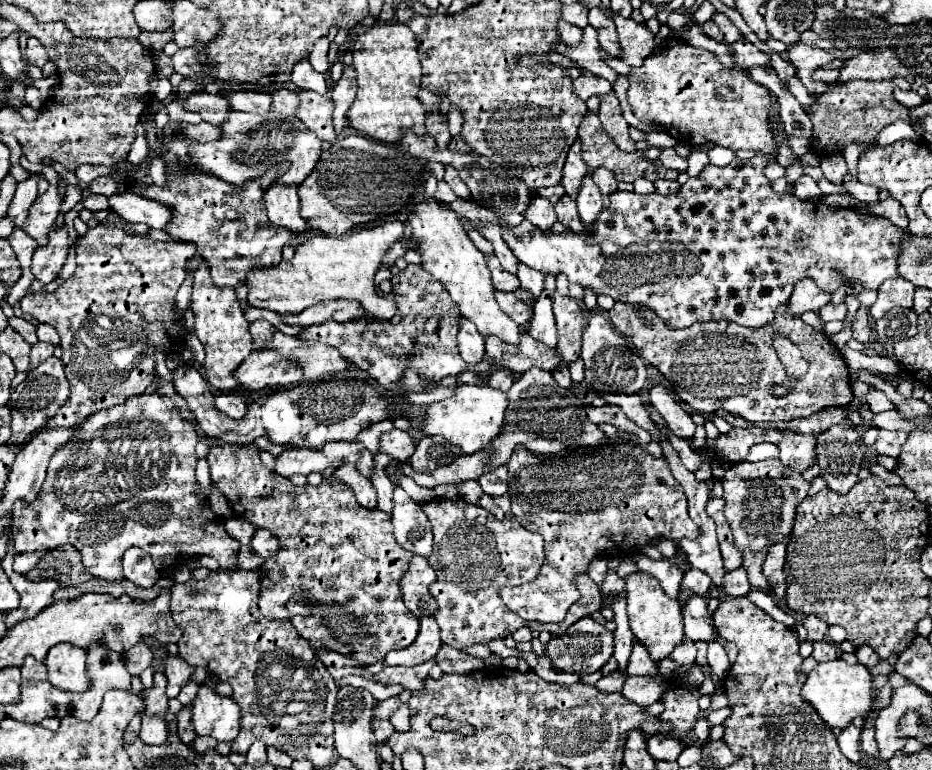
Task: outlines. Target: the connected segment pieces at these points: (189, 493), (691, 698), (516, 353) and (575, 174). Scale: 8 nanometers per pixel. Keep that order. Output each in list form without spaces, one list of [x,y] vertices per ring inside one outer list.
[[[157,393],[133,395],[123,405],[89,415],[89,419],[79,425],[71,441],[53,453],[47,479],[37,501],[29,507],[17,501],[13,509],[15,571],[25,575],[39,565],[47,551],[63,545],[73,545],[81,553],[85,569],[93,577],[109,583],[123,579],[121,557],[129,547],[147,551],[157,569],[175,565],[181,555],[211,555],[223,569],[237,567],[241,543],[227,533],[223,519],[215,515],[195,479],[197,441],[195,421],[183,419],[177,405],[169,397]]]
[[[681,685],[675,687],[675,691],[667,691],[661,701],[665,703],[665,711],[661,715],[663,721],[671,721],[677,727],[677,733],[671,733],[675,739],[685,739],[689,731],[693,729],[697,717],[699,717],[699,691],[685,689]]]
[[[521,333],[521,345],[505,345],[495,337],[485,337],[487,355],[481,363],[473,365],[473,373],[479,377],[491,377],[499,367],[513,369],[517,373],[525,373],[531,367],[539,367],[543,371],[555,371],[561,365],[561,355],[557,349],[543,345],[541,341],[529,337],[529,333]]]
[[[575,141],[569,155],[567,155],[567,163],[563,167],[563,179],[561,179],[561,185],[565,187],[565,191],[571,199],[577,199],[579,189],[583,185],[583,177],[587,173],[589,173],[589,167],[581,159],[581,143]]]

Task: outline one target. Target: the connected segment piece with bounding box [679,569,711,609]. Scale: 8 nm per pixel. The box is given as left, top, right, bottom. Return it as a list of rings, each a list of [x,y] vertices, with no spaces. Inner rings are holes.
[[[689,569],[681,581],[681,591],[679,591],[681,609],[685,607],[685,599],[689,599],[691,593],[705,597],[709,593],[709,589],[711,589],[711,577],[699,569]]]

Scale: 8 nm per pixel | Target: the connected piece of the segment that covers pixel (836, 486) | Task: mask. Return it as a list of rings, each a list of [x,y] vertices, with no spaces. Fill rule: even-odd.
[[[833,425],[829,431],[823,431],[821,435],[817,435],[817,460],[820,466],[820,476],[827,482],[827,487],[845,495],[851,491],[853,485],[859,483],[859,469],[861,469],[861,459],[863,459],[863,451],[861,451],[861,431],[847,427],[847,425]]]

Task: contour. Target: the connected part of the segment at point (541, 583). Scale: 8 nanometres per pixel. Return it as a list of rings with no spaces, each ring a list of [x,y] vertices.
[[[629,435],[621,437],[621,443],[617,439],[609,445],[613,445],[613,449],[591,449],[579,455],[535,455],[523,445],[517,445],[507,463],[509,497],[513,505],[511,513],[517,521],[539,521],[539,535],[545,541],[545,561],[539,575],[527,585],[503,587],[499,591],[503,603],[527,621],[563,621],[567,609],[579,597],[573,577],[587,573],[593,557],[627,557],[631,551],[635,553],[635,549],[659,539],[661,535],[671,541],[679,541],[683,537],[695,539],[695,535],[699,535],[699,527],[687,515],[687,497],[683,487],[673,477],[665,457],[649,455]]]

